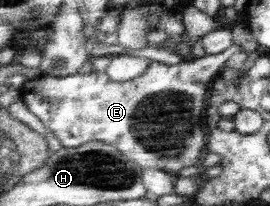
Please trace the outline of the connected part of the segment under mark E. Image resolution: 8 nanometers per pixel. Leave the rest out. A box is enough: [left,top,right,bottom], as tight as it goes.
[21,45,241,177]

